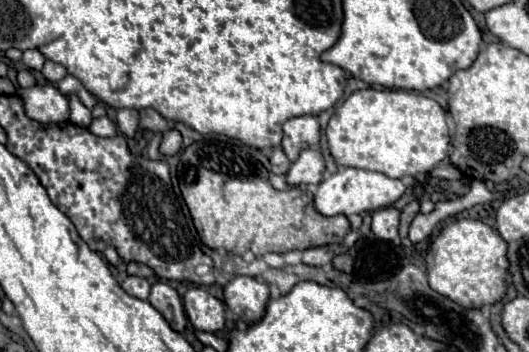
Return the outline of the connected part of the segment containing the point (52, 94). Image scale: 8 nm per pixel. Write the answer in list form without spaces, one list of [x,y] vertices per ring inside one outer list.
[[[35,85],[17,91],[25,101],[25,113],[39,123],[69,121],[69,97],[55,85]]]

